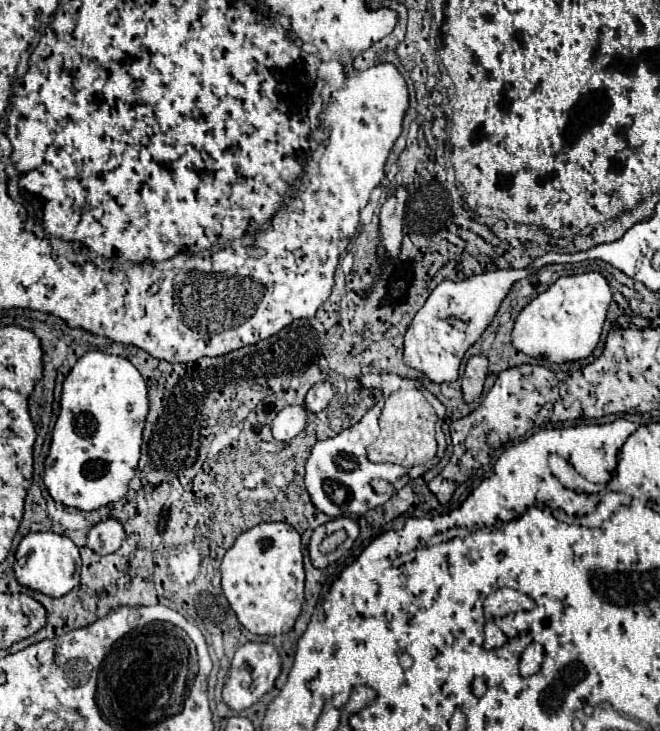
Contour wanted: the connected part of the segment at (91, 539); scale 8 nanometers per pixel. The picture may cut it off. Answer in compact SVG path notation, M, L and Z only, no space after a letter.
M107 518L91 528L87 536L87 546L97 554L111 554L121 546L123 540L125 540L125 530L121 522L115 518Z

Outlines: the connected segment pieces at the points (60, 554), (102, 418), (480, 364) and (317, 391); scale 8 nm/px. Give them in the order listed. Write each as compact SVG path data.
M55 532L27 534L19 542L15 552L15 576L19 584L53 598L65 596L79 584L79 568L81 568L79 548L67 536Z
M99 350L85 352L67 374L61 390L61 412L53 428L53 440L45 458L45 488L55 502L89 512L121 500L127 494L129 480L135 476L141 434L147 417L147 386L139 370L121 356L103 354Z
M483 354L471 356L467 360L461 384L463 384L463 398L465 402L475 402L479 400L481 392L483 392L483 384L485 384L485 376L487 376L487 368L489 368L489 360Z
M317 382L307 392L305 408L311 410L311 412L319 412L319 410L323 410L329 404L331 398L333 398L333 386L331 386L331 382Z

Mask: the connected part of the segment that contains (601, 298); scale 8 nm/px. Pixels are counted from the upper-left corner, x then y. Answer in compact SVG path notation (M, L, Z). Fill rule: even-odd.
M599 272L563 276L519 312L511 334L513 346L533 358L547 358L555 364L587 358L599 342L609 302L611 288Z

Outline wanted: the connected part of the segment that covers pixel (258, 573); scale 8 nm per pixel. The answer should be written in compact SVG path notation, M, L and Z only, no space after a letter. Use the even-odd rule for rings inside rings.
M261 522L251 530L243 532L235 544L227 550L221 562L221 576L223 576L223 594L229 600L231 608L237 614L237 620L253 634L259 636L275 636L289 632L301 612L303 606L303 584L305 584L305 570L303 570L303 544L297 530L285 522Z

